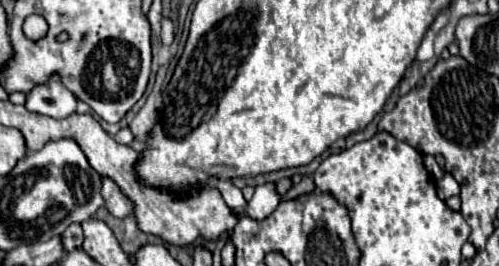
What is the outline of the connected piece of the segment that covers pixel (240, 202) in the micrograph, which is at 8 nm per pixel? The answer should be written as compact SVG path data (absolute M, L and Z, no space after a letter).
M222 178L216 182L216 188L220 190L220 194L224 196L226 204L228 204L234 212L238 212L238 214L244 212L244 208L246 208L246 200L244 200L240 188L236 188L230 180L222 180Z

